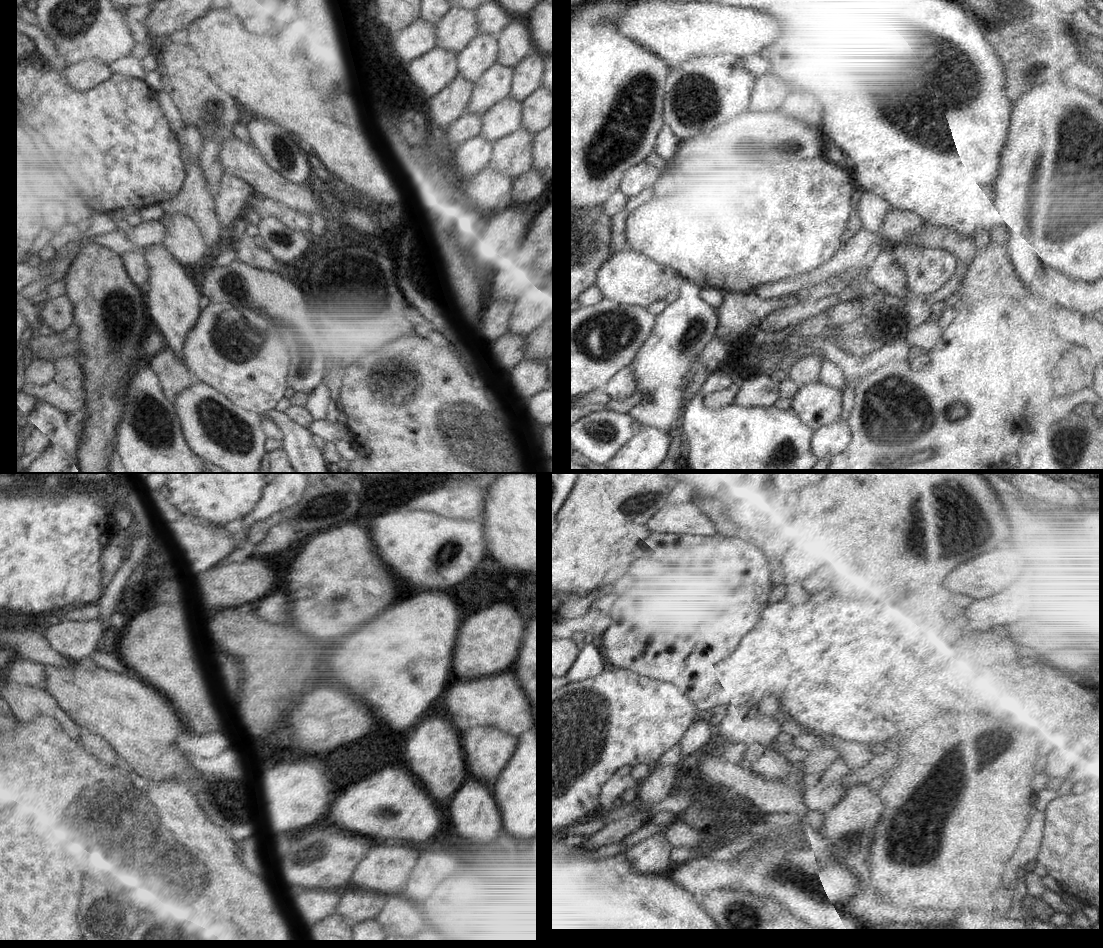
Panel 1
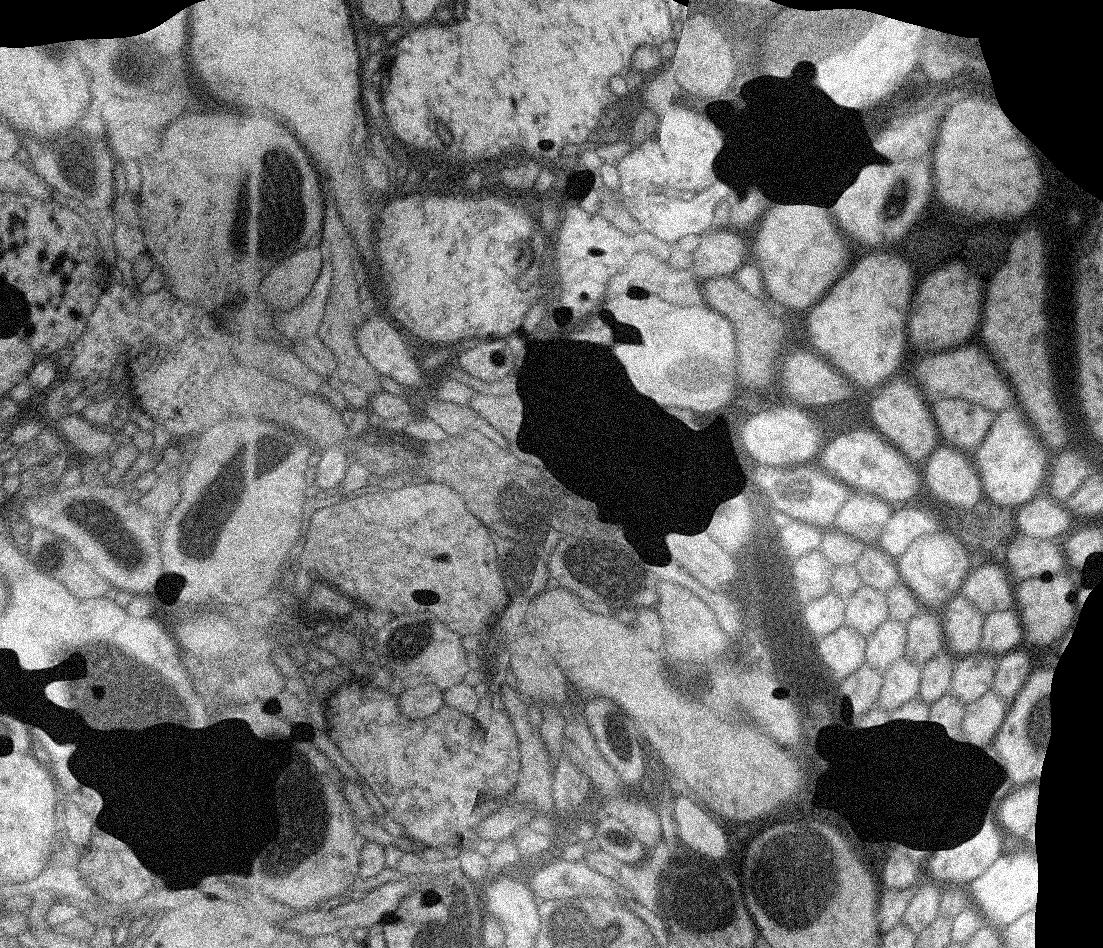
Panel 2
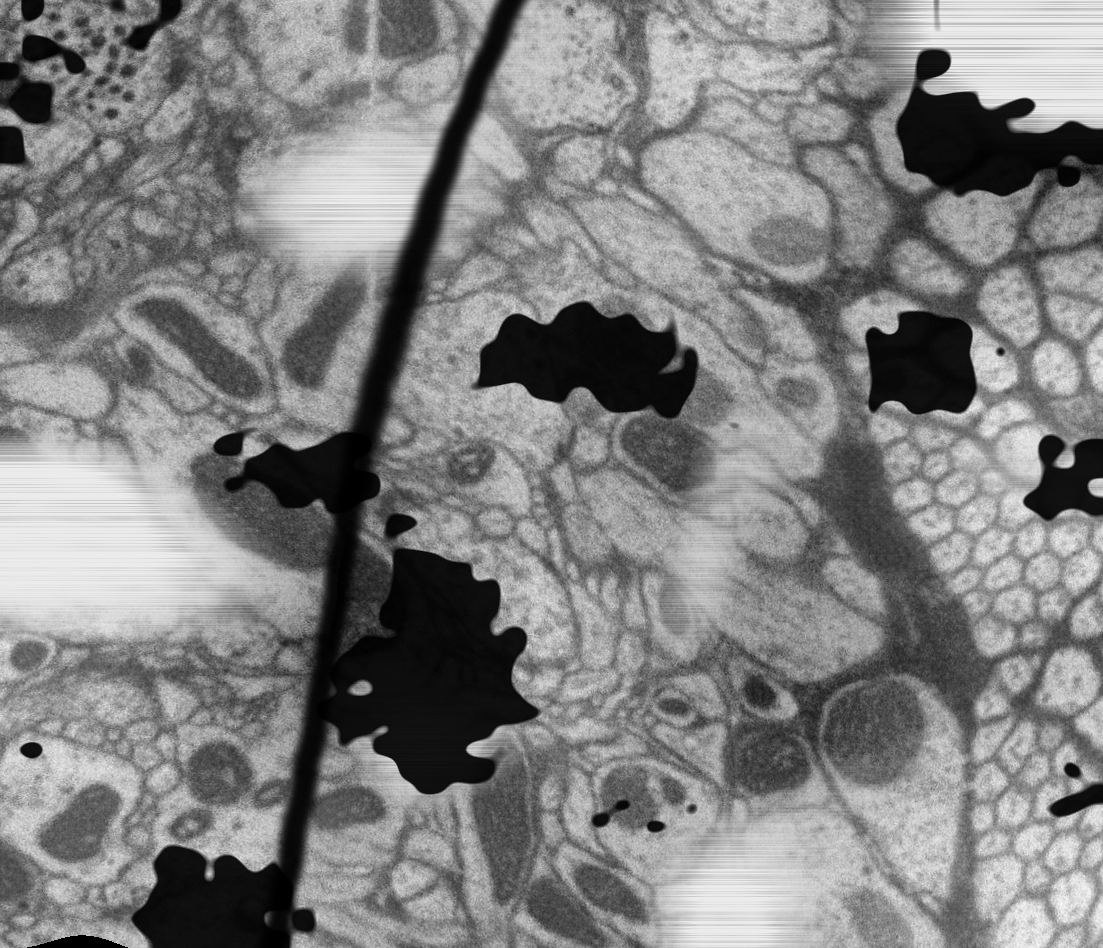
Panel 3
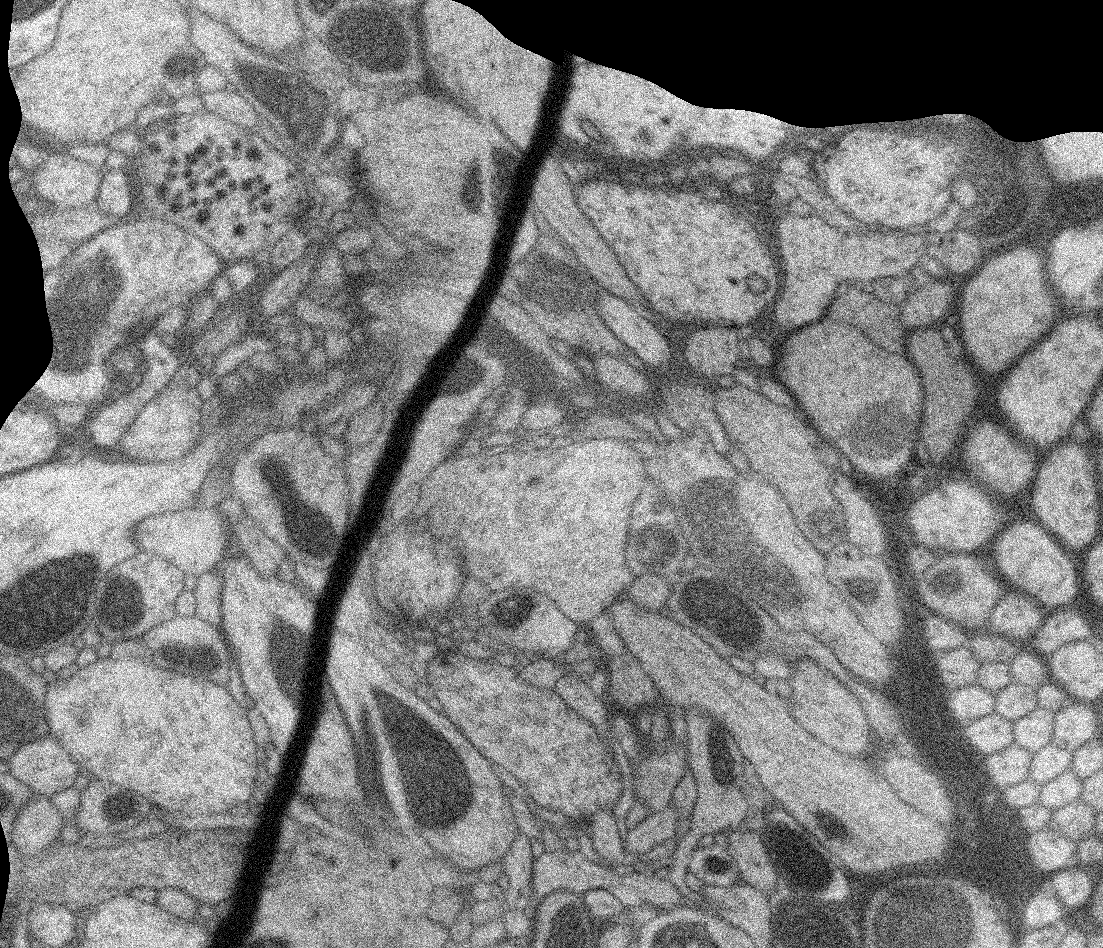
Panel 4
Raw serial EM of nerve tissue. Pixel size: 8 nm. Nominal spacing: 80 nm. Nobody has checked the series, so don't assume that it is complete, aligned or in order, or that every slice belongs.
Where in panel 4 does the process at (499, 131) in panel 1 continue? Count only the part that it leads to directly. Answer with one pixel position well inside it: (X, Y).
(1066, 790)

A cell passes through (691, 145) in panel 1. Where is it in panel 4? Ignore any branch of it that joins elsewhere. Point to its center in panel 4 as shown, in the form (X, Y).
(187, 645)

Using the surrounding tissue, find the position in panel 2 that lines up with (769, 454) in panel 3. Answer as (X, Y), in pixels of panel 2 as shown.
(694, 562)

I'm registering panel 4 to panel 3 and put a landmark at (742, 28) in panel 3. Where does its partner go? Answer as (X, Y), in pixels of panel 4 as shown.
(864, 221)

